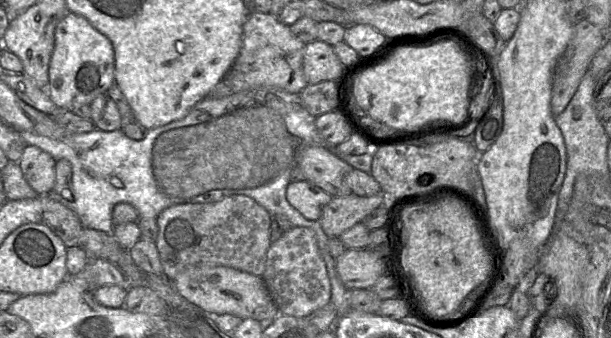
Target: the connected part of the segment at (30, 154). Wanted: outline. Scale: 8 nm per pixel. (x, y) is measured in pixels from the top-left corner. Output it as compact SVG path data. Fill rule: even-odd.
M32 145L24 148L18 161L24 179L39 196L53 190L55 163L56 160L50 154Z

